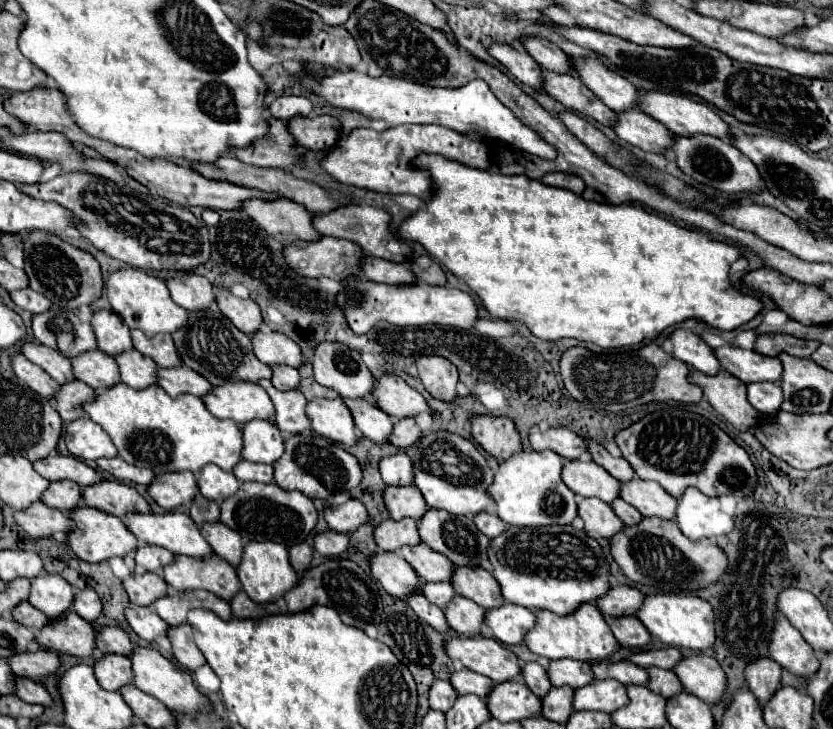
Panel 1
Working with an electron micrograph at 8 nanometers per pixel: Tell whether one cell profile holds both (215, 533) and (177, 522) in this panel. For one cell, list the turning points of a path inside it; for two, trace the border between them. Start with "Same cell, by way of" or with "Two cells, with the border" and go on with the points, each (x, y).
Two cells, with the border (199, 527), (202, 536), (206, 539), (206, 542), (208, 542), (208, 544), (212, 547), (212, 550), (214, 550), (215, 555)

